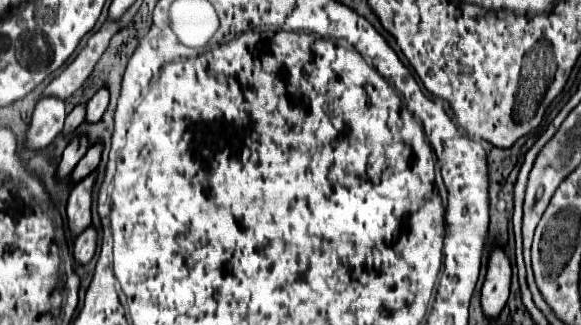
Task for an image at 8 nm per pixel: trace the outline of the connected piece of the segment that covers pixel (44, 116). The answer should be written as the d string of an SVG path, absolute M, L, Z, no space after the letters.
M57 98L39 100L25 132L25 148L41 150L49 146L61 134L65 116L65 102L57 102Z

